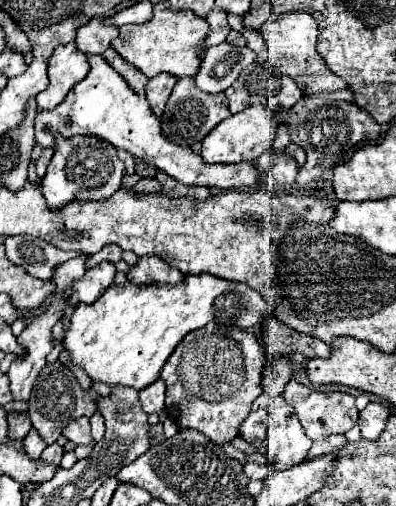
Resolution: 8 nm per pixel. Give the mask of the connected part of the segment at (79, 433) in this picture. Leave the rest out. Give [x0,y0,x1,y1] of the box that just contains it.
[62,418,94,446]

